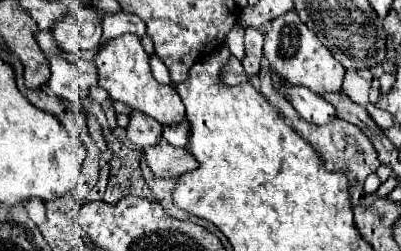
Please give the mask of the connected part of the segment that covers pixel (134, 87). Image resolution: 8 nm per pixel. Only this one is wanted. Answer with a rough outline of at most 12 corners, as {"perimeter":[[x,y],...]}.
{"perimeter":[[139,37],[101,47],[99,85],[111,99],[157,119],[183,121],[171,85],[155,81]]}

